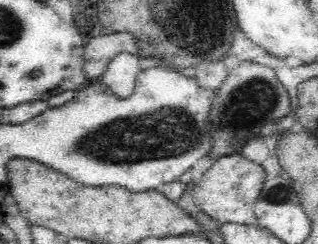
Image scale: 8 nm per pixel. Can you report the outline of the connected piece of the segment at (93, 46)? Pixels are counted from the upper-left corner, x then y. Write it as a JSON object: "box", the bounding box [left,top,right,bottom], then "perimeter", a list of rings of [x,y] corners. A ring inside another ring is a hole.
{"box":[84,32,138,79],"perimeter":[[[128,32],[106,33],[92,37],[84,46],[84,71],[88,79],[97,79],[105,72],[112,58],[120,52],[138,55],[137,40]]]}

